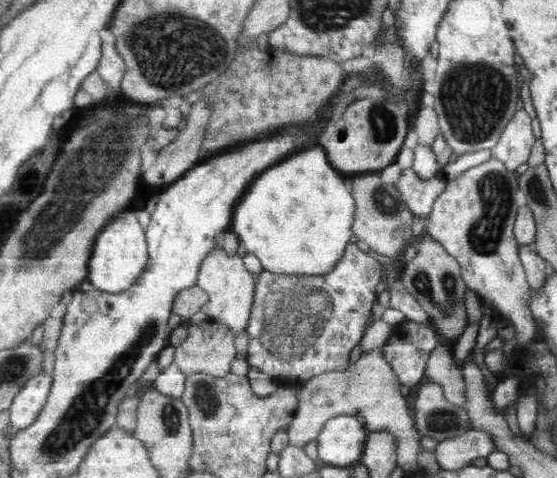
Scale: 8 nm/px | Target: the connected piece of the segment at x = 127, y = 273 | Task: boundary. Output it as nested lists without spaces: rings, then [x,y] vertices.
[[[126,211],[115,217],[102,233],[98,234],[89,263],[89,282],[108,293],[122,293],[136,283],[144,273],[149,260],[146,229],[138,223],[136,211]]]

